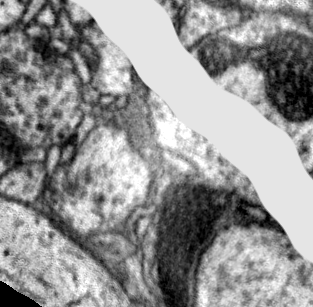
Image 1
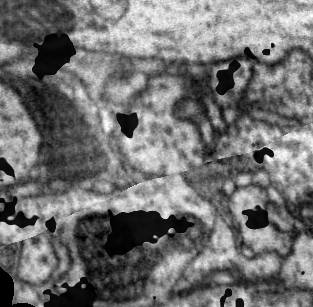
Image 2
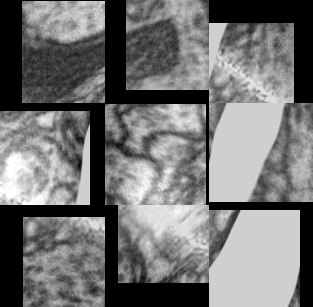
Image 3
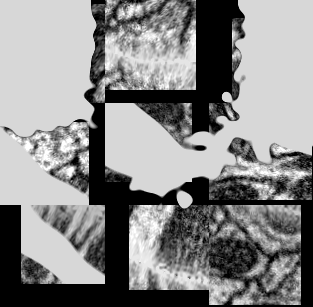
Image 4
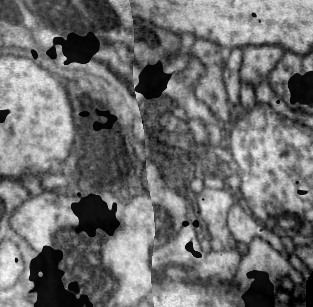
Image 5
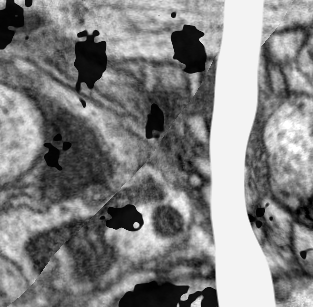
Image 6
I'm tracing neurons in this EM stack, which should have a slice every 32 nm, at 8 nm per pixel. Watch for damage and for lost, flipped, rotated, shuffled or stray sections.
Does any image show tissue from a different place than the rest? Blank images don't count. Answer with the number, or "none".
4

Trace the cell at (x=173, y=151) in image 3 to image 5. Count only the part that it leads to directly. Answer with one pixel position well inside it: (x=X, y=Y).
(x=243, y=226)

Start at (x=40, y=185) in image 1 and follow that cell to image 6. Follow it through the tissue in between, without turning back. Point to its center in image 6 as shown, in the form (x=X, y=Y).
(x=283, y=46)

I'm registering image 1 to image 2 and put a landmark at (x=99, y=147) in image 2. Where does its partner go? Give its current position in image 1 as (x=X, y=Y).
(x=161, y=207)

